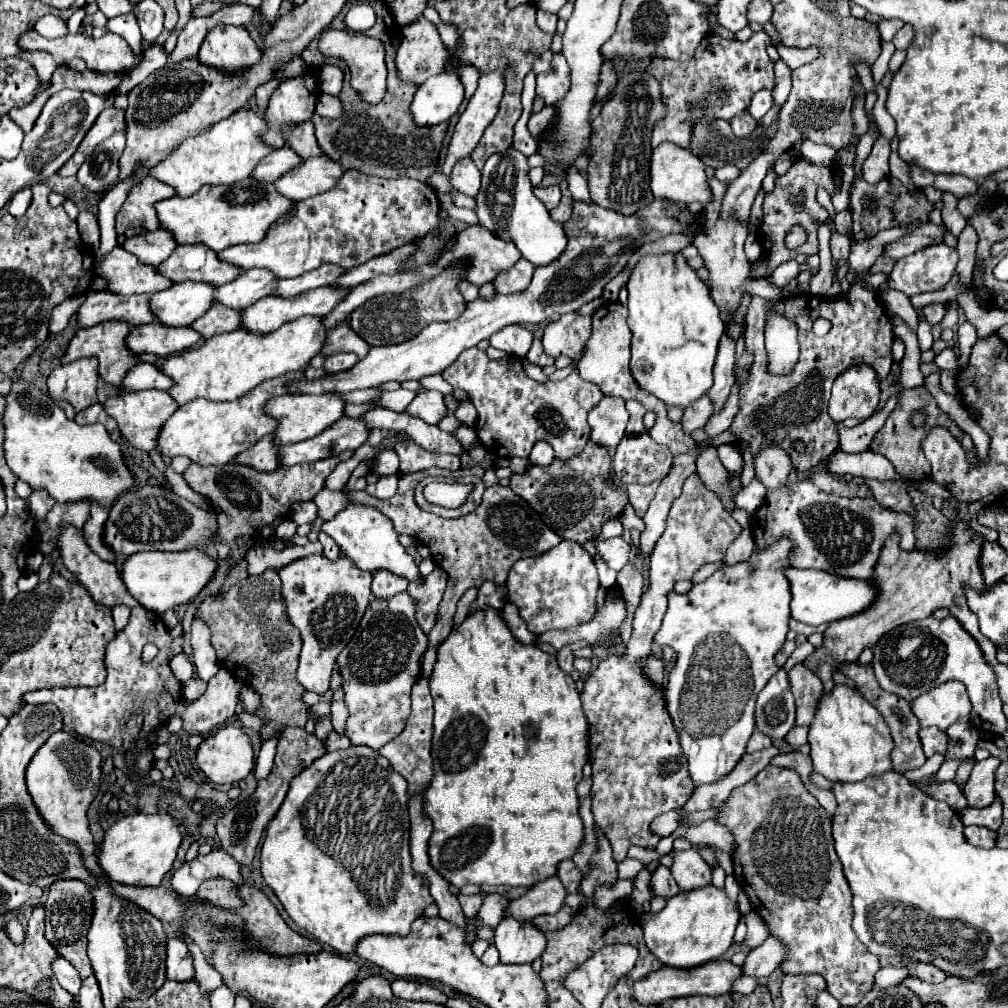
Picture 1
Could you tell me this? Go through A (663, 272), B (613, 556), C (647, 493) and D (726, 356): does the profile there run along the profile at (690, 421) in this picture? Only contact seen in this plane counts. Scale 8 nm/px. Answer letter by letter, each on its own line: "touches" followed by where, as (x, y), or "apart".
A: touches (695, 400)
B: apart
C: apart
D: touches (711, 402)

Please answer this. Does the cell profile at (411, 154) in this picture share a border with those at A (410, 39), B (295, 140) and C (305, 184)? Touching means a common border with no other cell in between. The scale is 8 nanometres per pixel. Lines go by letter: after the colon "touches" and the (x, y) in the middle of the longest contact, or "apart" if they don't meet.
A: touches (396, 65)
B: touches (316, 137)
C: touches (335, 159)

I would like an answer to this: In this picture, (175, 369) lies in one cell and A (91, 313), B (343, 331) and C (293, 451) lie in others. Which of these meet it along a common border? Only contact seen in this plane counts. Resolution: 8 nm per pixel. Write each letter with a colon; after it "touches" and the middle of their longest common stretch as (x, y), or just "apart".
A: apart
B: touches (326, 340)
C: apart

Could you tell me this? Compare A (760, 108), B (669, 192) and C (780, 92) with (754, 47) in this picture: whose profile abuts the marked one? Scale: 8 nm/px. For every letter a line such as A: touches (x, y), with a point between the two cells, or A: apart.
A: touches (756, 92)
B: touches (674, 144)
C: touches (774, 76)

